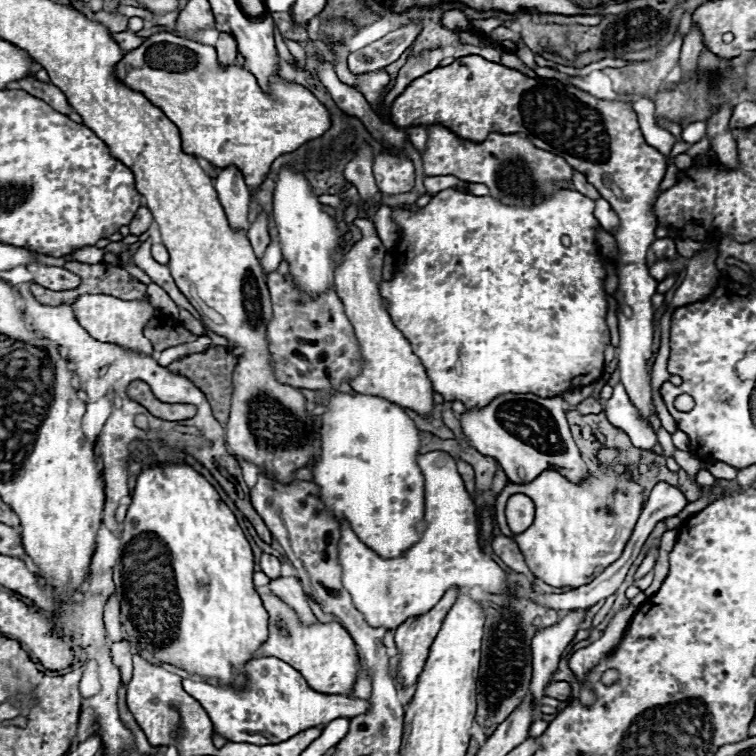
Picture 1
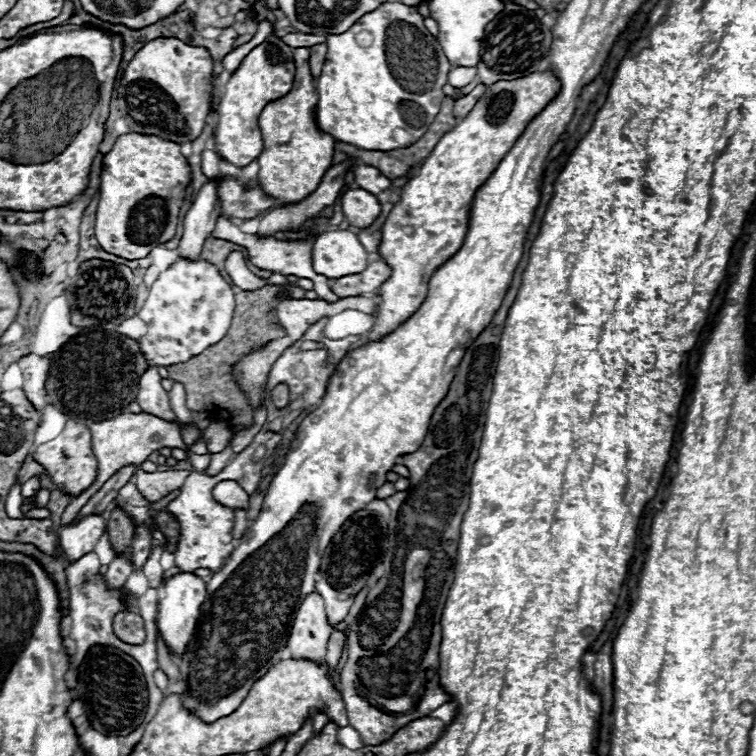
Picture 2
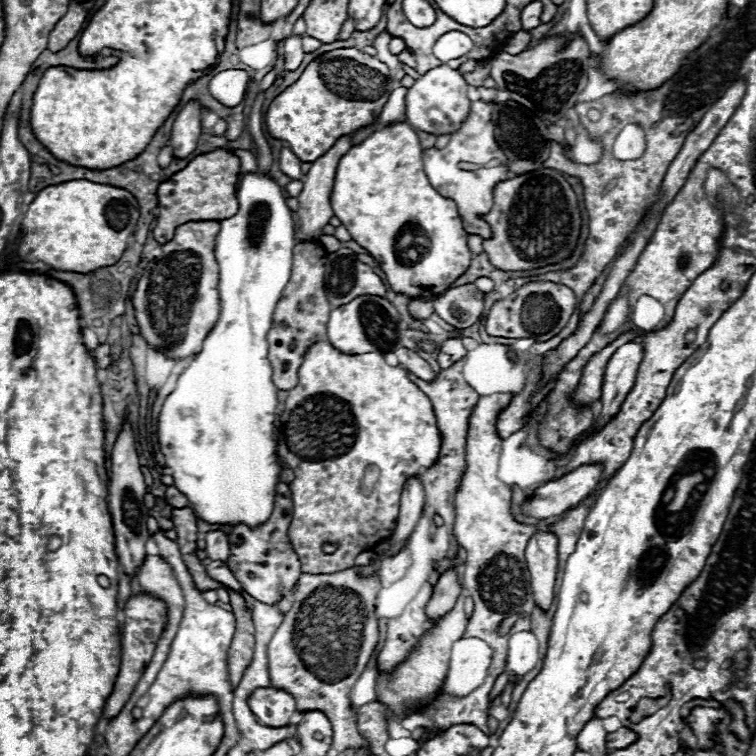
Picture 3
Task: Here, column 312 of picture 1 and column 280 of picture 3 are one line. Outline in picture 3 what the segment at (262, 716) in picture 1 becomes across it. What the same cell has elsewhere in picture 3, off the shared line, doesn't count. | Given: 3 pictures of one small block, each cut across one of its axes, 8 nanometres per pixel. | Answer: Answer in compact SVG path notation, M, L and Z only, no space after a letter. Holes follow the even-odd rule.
M256 688L248 698L248 706L256 720L270 728L286 726L296 712L294 698L288 692L276 688Z

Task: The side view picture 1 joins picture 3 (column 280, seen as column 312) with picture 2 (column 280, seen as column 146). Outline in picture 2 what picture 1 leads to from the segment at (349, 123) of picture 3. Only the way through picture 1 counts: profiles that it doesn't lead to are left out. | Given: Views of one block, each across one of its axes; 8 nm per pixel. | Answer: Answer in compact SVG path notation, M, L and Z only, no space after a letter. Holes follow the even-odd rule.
M274 32L242 60L238 70L226 82L224 96L218 106L218 126L214 140L216 140L216 152L224 160L236 166L246 166L262 154L264 142L258 126L260 112L268 102L274 102L292 90L294 74L296 74L294 48L284 44L282 38L276 36Z

